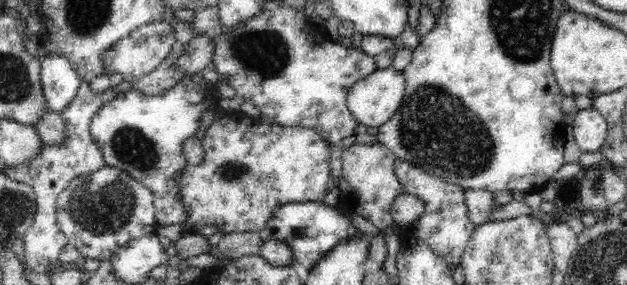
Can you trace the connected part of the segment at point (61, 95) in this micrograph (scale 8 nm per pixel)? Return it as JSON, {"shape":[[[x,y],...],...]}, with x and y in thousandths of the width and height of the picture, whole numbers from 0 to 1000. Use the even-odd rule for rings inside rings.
{"shape":[[[75,189],[64,232],[67,323],[77,389],[97,396],[120,340],[131,277],[105,200]]]}

